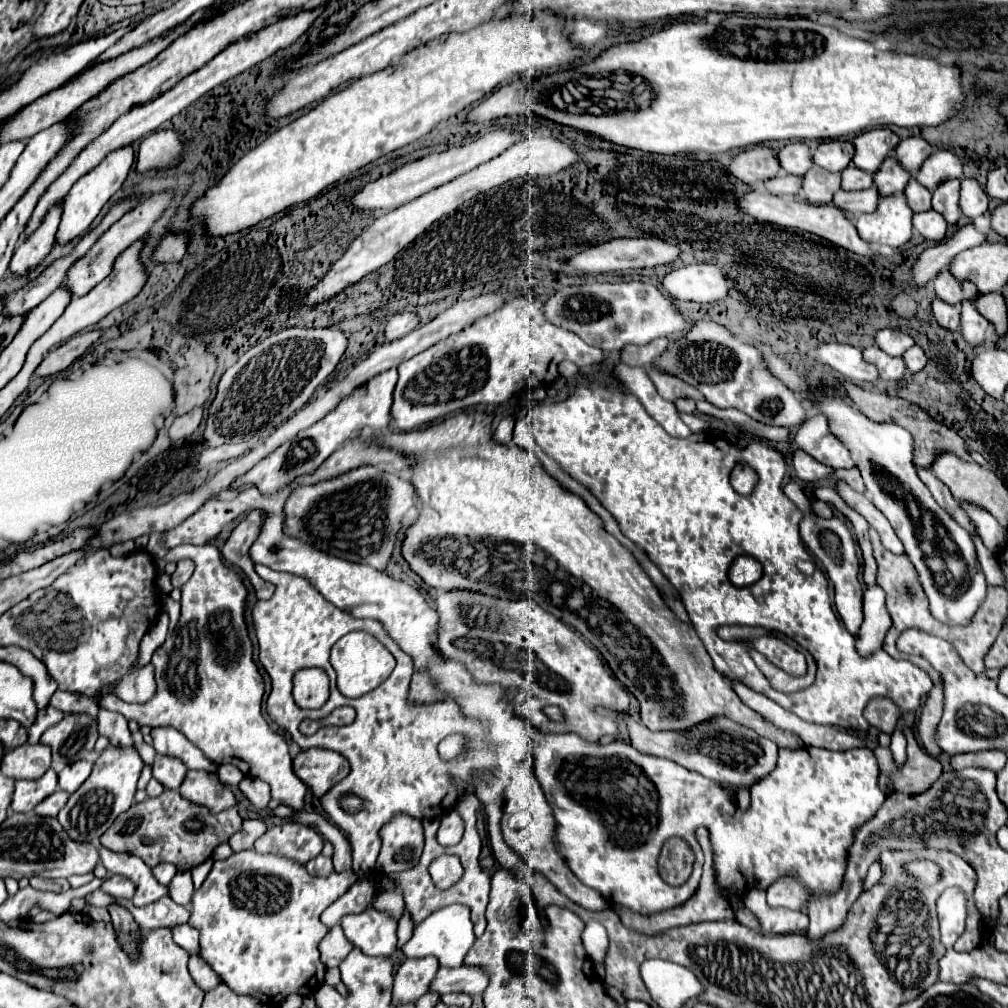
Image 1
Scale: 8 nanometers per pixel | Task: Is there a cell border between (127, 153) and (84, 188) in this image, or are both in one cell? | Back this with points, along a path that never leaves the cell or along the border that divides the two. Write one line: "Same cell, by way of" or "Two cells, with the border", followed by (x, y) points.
Same cell, by way of (106, 175)

